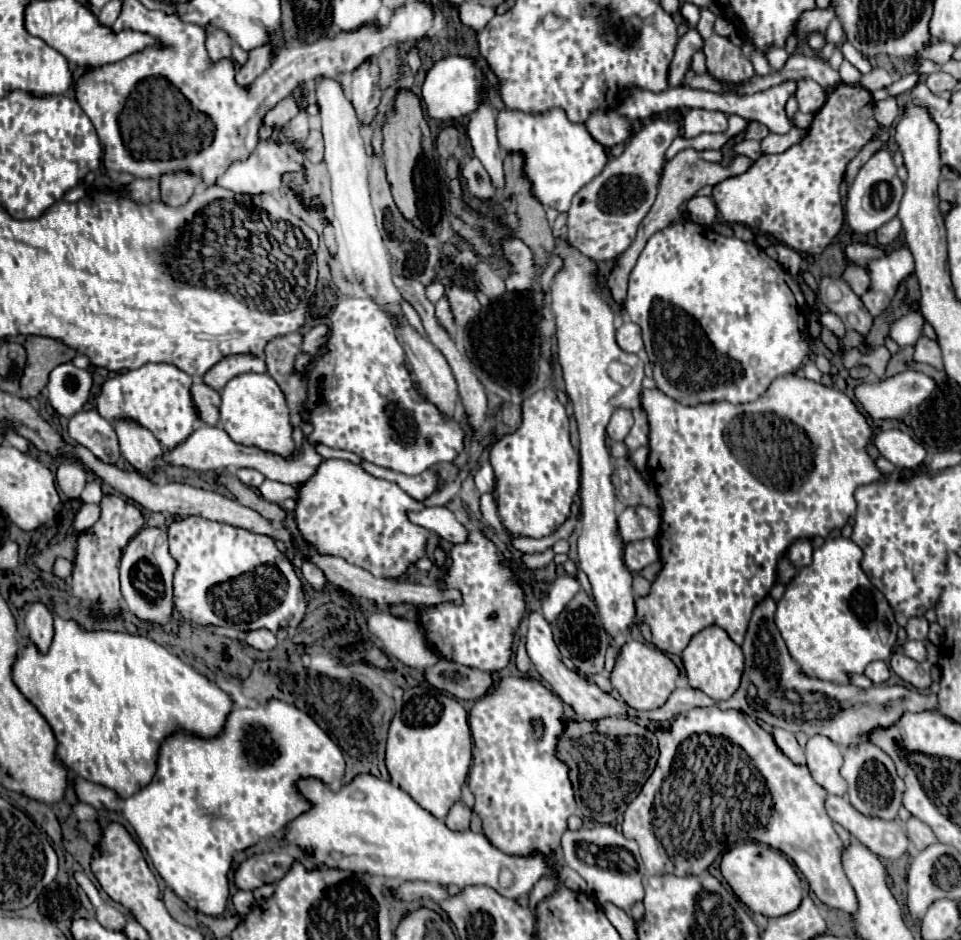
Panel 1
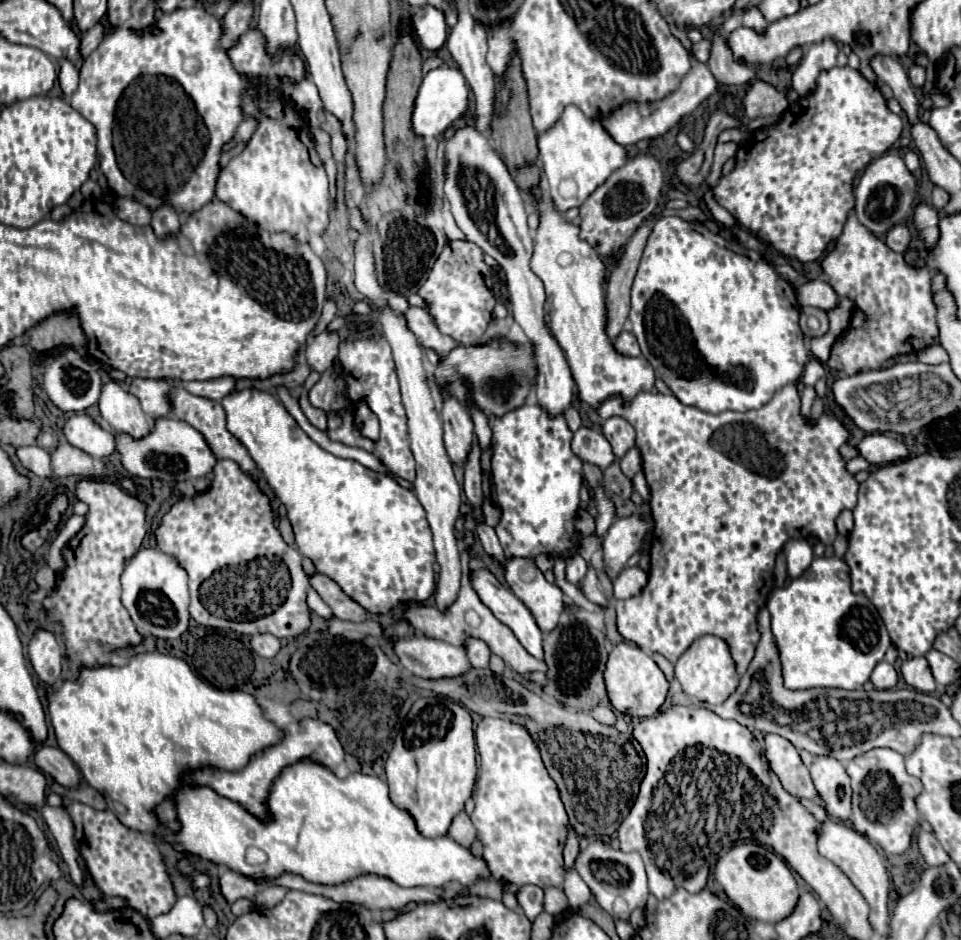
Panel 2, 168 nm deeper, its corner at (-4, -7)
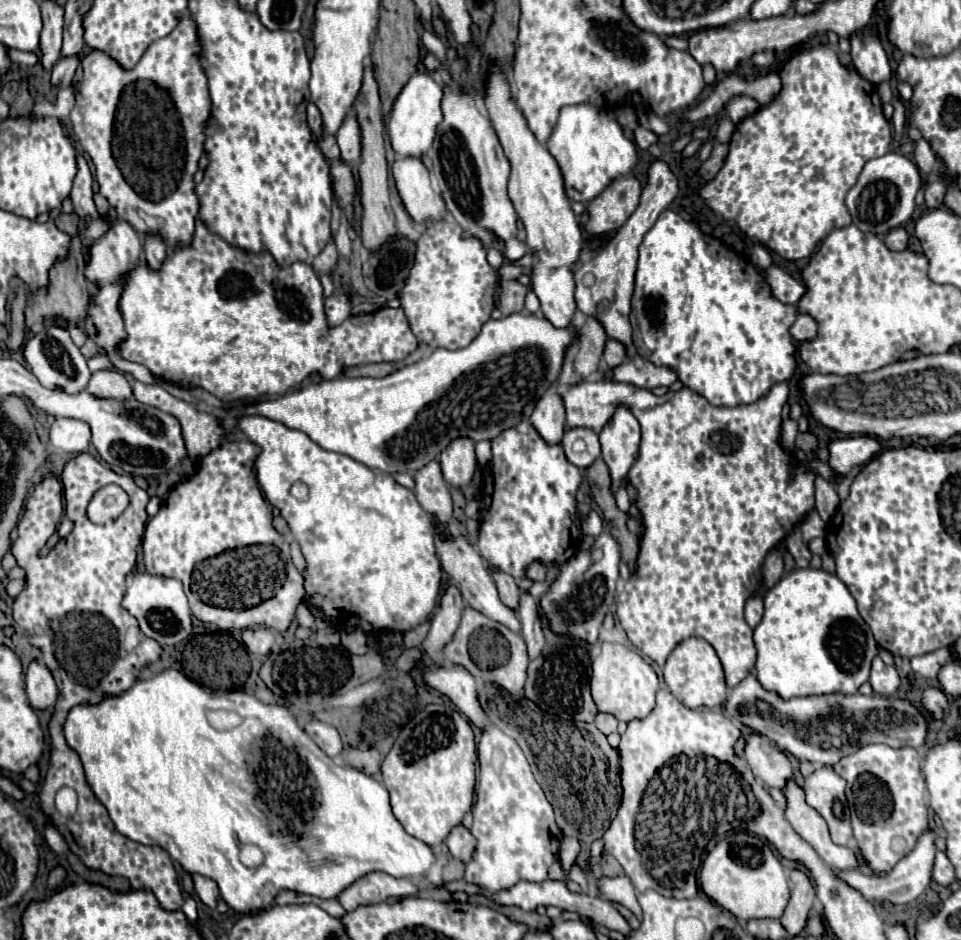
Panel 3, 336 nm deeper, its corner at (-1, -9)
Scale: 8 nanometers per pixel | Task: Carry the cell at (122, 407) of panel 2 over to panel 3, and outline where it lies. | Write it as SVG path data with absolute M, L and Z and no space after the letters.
M98 370L92 374L92 382L88 384L88 392L96 398L114 398L114 400L130 400L132 388L124 374L118 370Z

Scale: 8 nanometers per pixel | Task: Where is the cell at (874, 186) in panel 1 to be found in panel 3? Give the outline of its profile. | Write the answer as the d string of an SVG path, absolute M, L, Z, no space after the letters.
M888 152L876 160L870 160L864 166L858 182L850 188L846 196L846 206L850 210L852 224L862 232L872 232L882 238L892 228L904 224L912 216L916 206L914 198L920 184L922 184L922 176L918 166L910 158L898 152Z

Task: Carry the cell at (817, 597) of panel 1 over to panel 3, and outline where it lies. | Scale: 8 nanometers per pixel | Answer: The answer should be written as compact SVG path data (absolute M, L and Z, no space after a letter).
M796 568L766 592L764 616L754 630L754 644L758 650L756 676L760 684L766 690L778 692L782 698L830 692L856 694L858 688L868 680L870 664L878 654L878 644L872 636L872 630L860 616L848 588L836 574L830 574L822 568Z

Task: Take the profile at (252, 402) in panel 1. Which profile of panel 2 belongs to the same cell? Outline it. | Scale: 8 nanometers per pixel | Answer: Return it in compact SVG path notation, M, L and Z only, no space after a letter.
M241 390L225 396L221 406L227 412L227 430L237 436L257 468L263 472L269 488L285 504L287 518L295 532L297 550L309 558L315 568L335 580L341 590L361 604L369 614L387 614L405 604L421 604L435 592L435 550L423 506L417 496L399 486L389 474L373 472L355 460L337 458L317 446L283 408L283 404L261 390Z

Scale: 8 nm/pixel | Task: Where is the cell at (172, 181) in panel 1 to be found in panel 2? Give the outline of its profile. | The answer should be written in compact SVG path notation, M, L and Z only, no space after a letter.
M165 204L153 212L151 228L155 228L155 236L175 236L179 232L179 214Z

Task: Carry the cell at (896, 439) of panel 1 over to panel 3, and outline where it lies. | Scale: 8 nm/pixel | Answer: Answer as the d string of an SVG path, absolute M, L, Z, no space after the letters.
M856 436L856 438L842 438L834 440L830 446L830 466L840 474L846 476L852 466L864 466L880 452L880 442L872 436Z

